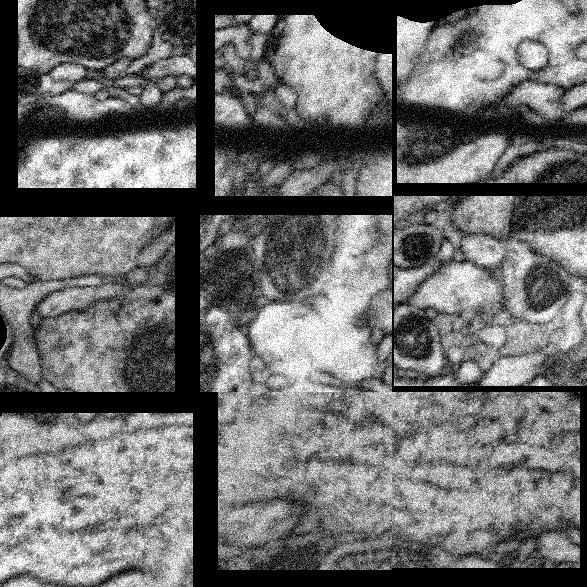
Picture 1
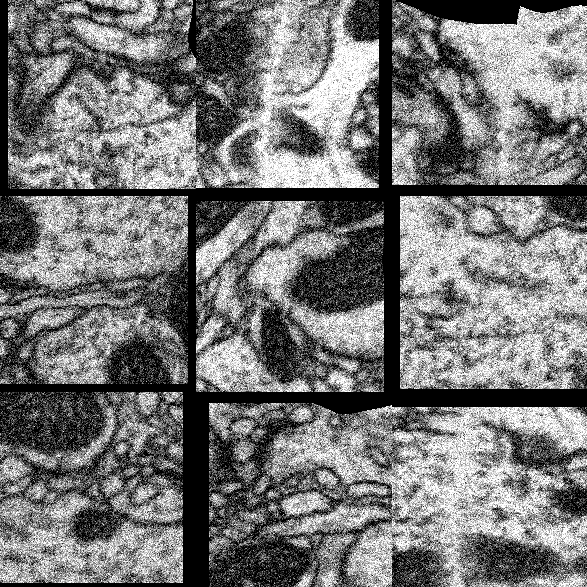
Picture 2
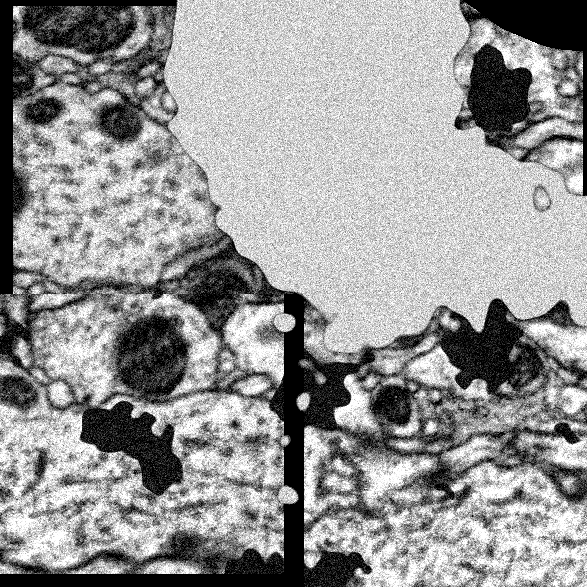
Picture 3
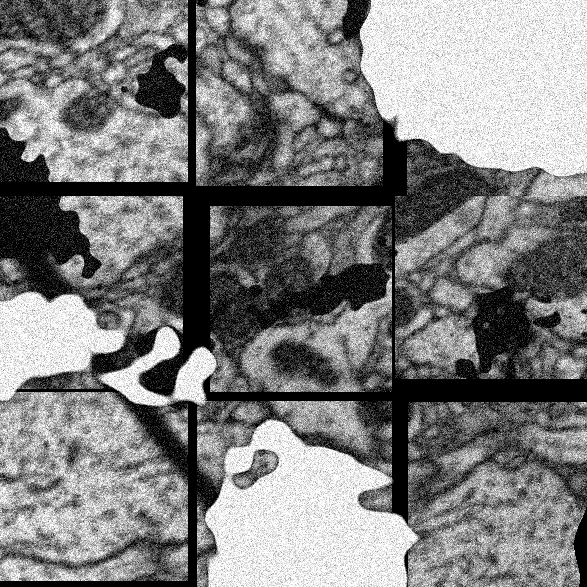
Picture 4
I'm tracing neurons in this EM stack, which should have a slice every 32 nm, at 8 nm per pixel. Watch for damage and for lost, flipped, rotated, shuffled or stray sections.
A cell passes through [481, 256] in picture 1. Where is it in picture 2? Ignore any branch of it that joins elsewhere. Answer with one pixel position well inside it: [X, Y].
[227, 296]

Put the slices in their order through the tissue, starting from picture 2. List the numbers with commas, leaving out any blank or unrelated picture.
2, 4, 3, 1

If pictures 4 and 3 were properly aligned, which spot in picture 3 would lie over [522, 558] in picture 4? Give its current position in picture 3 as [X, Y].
[518, 557]

